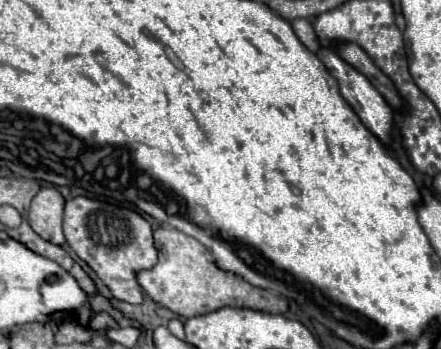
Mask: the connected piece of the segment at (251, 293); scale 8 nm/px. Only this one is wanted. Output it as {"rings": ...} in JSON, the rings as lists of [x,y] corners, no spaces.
{"rings":[[[159,228],[155,230],[155,244],[159,248],[159,262],[151,270],[139,272],[139,284],[147,292],[149,298],[159,302],[161,306],[181,314],[185,318],[199,316],[203,312],[213,312],[225,306],[237,308],[255,308],[269,314],[285,314],[289,310],[289,300],[285,296],[273,296],[263,288],[255,288],[247,284],[247,280],[227,272],[215,264],[215,258],[199,240],[175,230],[175,228]]]}

